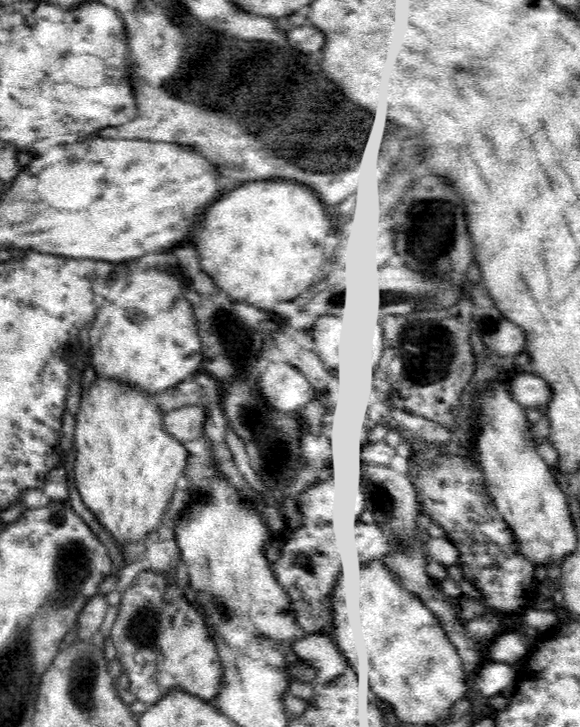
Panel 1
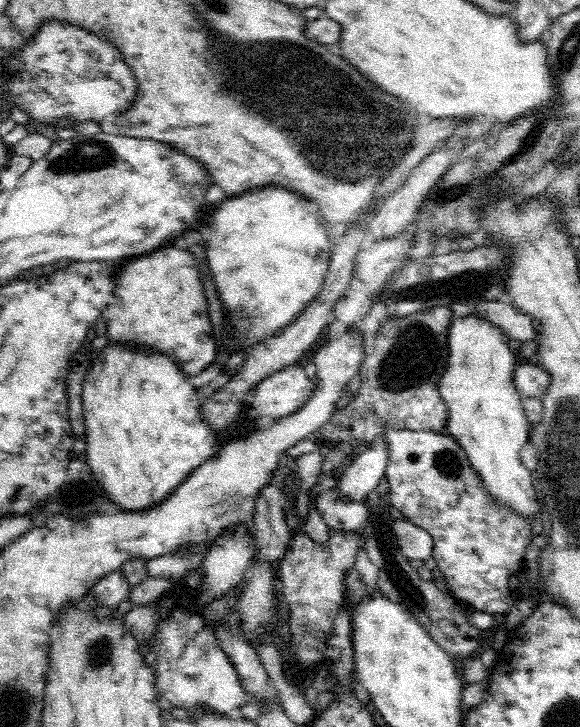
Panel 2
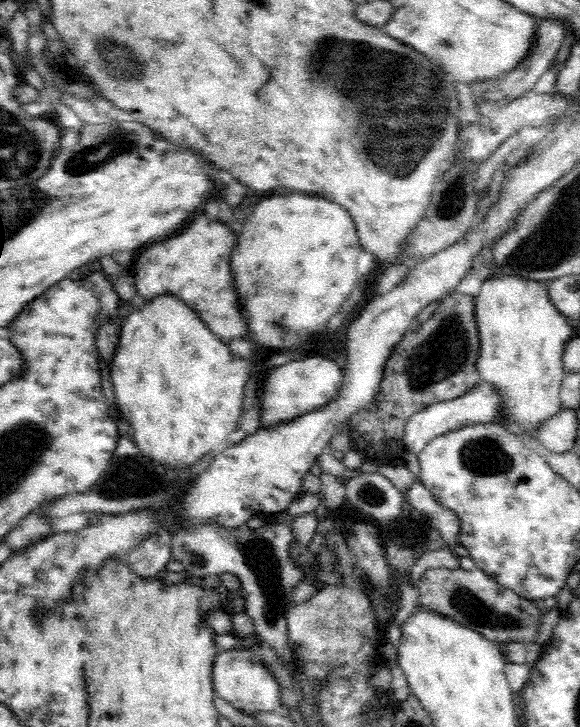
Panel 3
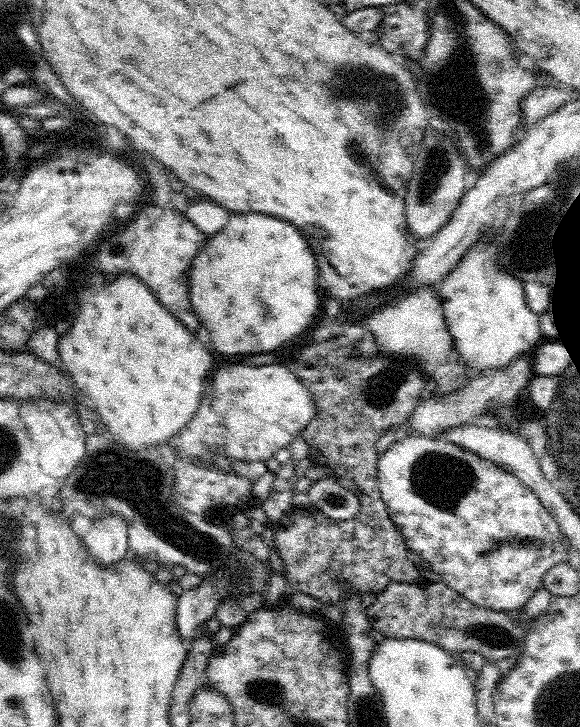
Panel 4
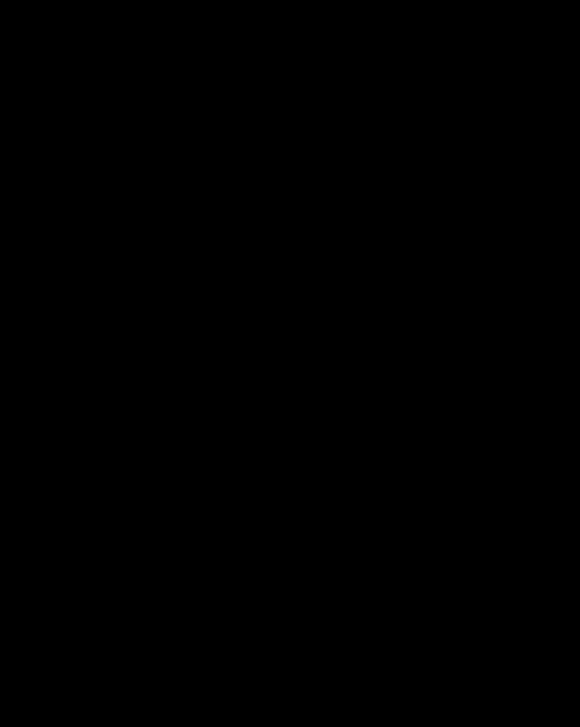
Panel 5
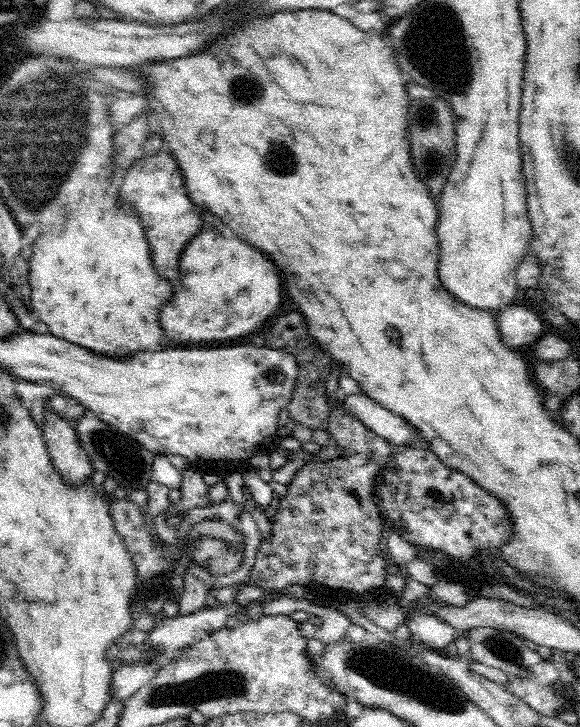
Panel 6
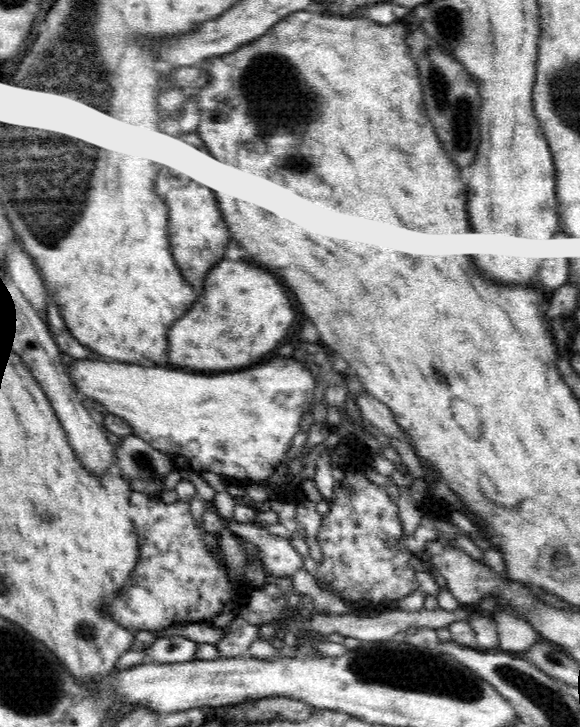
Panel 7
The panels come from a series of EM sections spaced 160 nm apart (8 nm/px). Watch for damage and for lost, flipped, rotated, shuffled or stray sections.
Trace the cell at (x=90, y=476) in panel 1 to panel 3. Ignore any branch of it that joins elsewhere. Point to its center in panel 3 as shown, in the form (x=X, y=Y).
(x=182, y=392)

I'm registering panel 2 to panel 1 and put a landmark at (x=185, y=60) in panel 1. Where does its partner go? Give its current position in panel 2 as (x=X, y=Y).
(x=199, y=61)

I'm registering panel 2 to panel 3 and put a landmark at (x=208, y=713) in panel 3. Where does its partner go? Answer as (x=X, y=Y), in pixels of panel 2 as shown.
(x=166, y=723)

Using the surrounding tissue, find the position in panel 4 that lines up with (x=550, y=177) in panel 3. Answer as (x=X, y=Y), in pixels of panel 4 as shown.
(x=515, y=191)

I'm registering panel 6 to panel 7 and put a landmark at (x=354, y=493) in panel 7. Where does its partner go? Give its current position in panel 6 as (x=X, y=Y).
(x=328, y=476)

